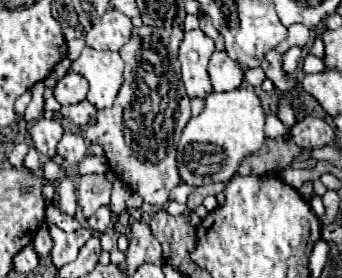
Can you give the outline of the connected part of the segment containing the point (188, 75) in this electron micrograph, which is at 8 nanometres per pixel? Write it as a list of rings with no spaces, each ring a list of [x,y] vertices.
[[[190,30],[180,44],[182,82],[190,98],[206,98],[212,92],[208,78],[208,60],[214,52],[214,42],[202,30]]]

